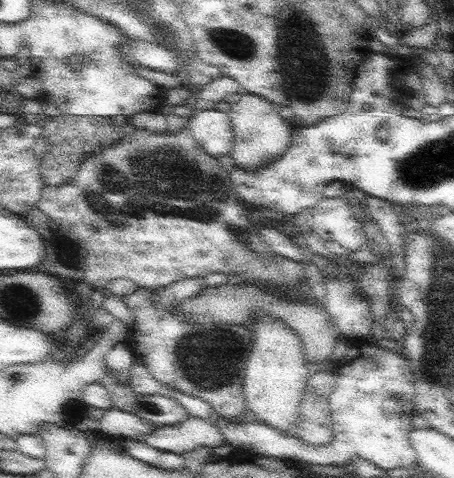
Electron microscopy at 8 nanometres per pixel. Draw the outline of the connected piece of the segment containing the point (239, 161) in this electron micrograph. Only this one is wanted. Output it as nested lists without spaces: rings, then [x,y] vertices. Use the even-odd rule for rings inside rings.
[[[242,94],[240,100],[231,101],[229,110],[233,126],[233,147],[229,154],[235,160],[235,167],[242,170],[260,170],[267,164],[282,158],[290,146],[296,121],[283,118],[275,106],[266,98],[257,94]]]

